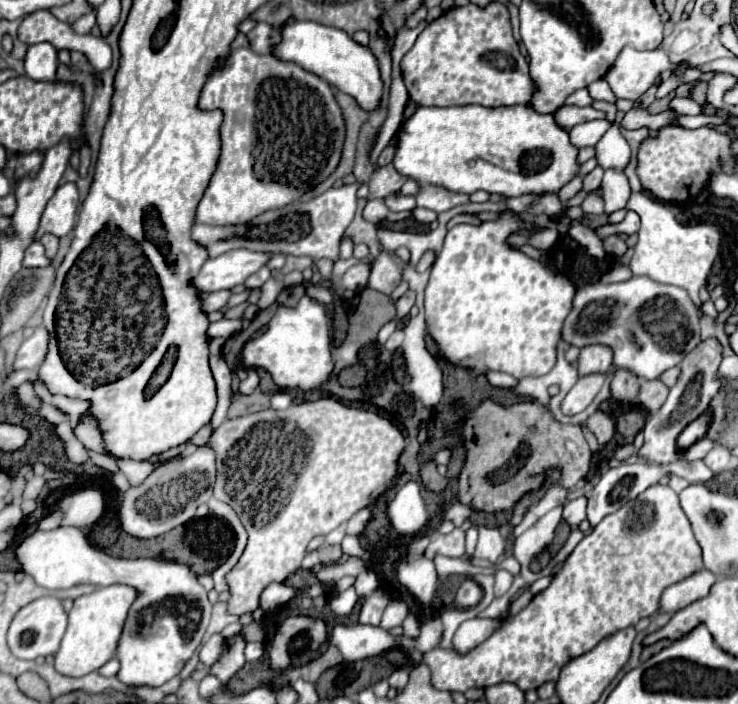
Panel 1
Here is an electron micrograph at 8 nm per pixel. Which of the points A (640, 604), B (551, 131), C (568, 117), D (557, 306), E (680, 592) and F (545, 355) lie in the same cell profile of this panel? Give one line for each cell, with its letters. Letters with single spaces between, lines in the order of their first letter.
A
B
C
D F
E

